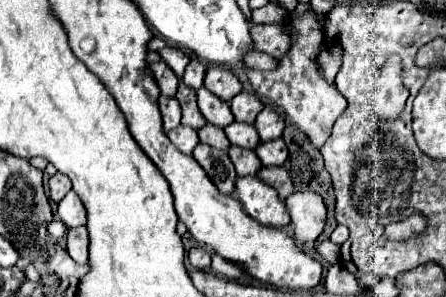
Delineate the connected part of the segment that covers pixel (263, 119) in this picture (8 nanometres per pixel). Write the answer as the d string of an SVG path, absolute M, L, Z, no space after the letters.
M263 108L263 112L255 120L255 128L261 136L261 142L269 142L269 140L281 138L283 128L285 128L285 120L273 108Z

